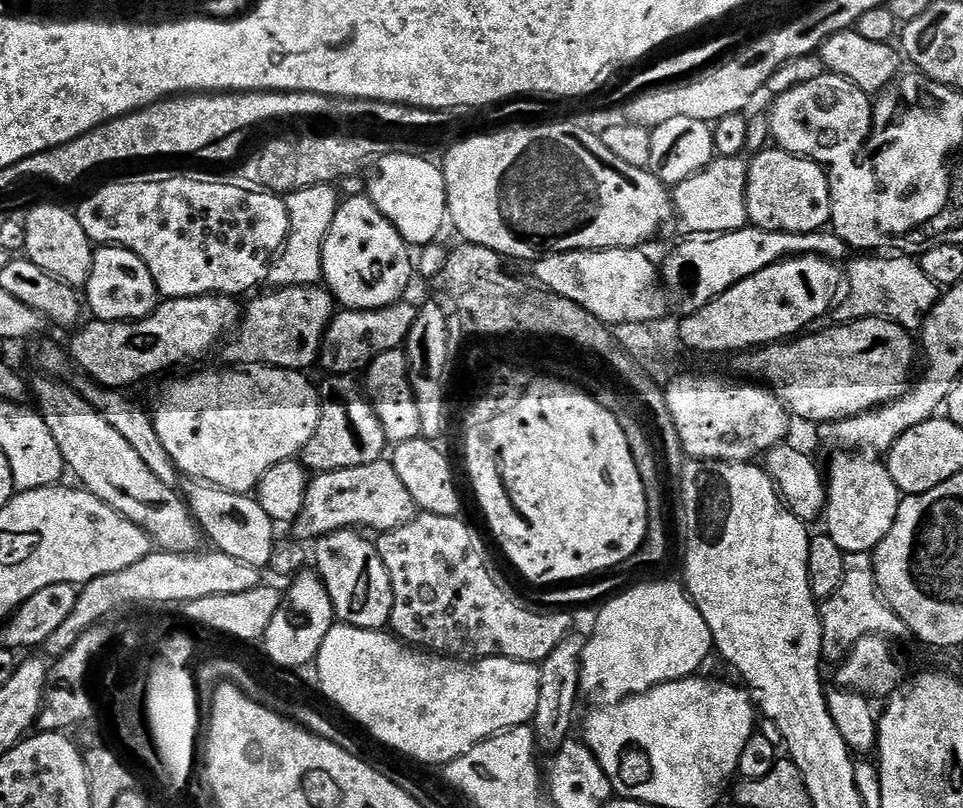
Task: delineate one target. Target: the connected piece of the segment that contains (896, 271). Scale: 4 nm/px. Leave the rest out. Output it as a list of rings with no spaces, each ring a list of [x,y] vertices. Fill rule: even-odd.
[[[860,254],[857,260],[852,258],[847,261],[846,291],[834,308],[837,321],[865,320],[880,316],[884,320],[897,321],[909,330],[919,329],[923,325],[940,299],[941,289],[930,278],[926,278],[919,259],[888,255],[892,254]]]

